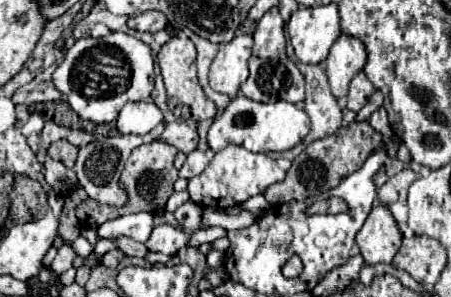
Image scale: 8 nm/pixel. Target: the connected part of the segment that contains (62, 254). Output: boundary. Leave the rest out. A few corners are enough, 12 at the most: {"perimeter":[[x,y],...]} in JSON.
{"perimeter":[[65,243],[49,269],[61,275],[73,267],[75,251]]}

